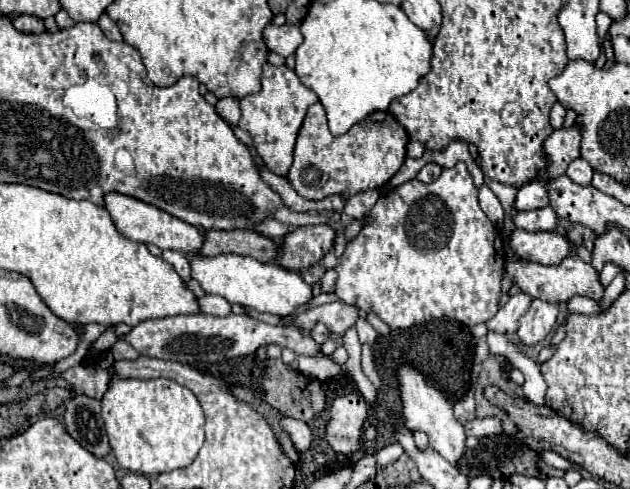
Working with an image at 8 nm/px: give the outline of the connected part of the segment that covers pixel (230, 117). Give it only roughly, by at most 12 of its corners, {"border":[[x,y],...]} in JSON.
{"border":[[221,98],[217,102],[219,116],[237,126],[241,108],[237,98]]}

